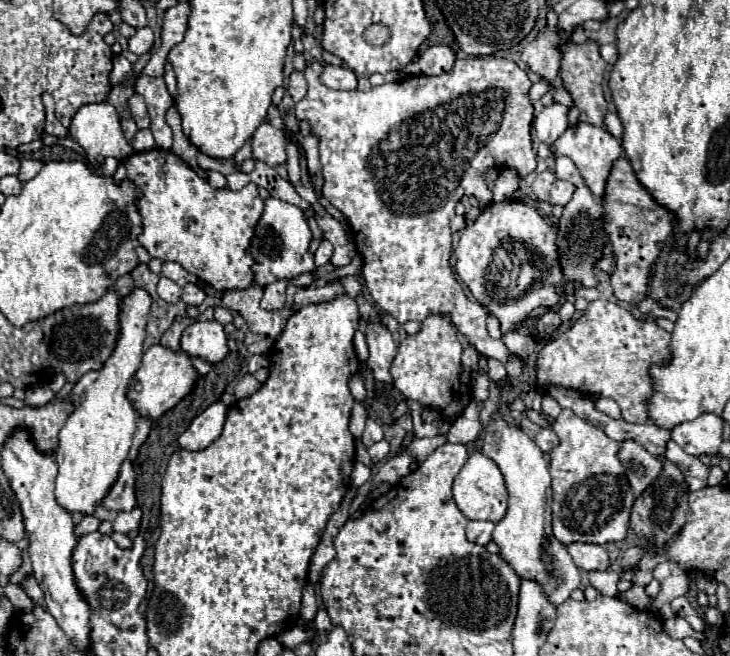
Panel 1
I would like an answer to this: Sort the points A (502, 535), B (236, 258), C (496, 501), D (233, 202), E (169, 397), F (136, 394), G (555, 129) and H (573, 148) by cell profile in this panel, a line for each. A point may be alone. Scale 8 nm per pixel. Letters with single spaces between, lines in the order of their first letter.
A
B D
C
E F
G
H

